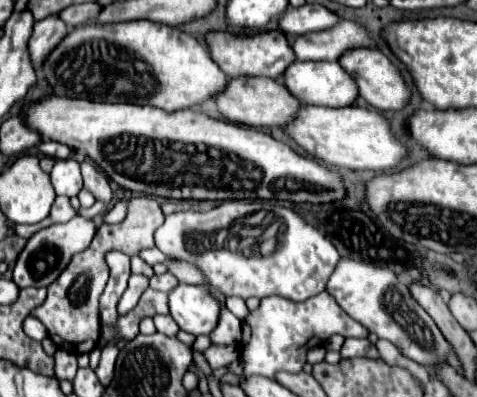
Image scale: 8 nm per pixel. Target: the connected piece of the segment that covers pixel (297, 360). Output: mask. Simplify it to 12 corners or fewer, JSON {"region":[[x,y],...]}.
{"region":[[328,291],[264,297],[242,321],[244,377],[298,373],[334,333],[368,337]]}

